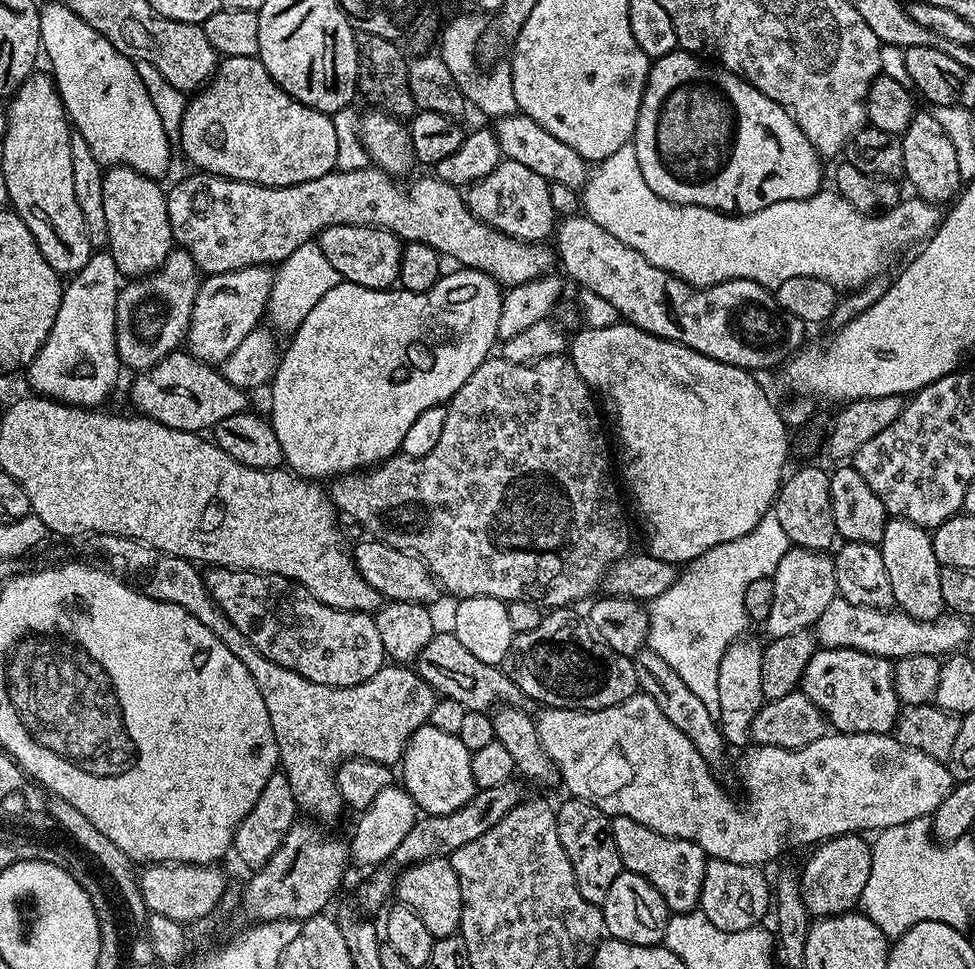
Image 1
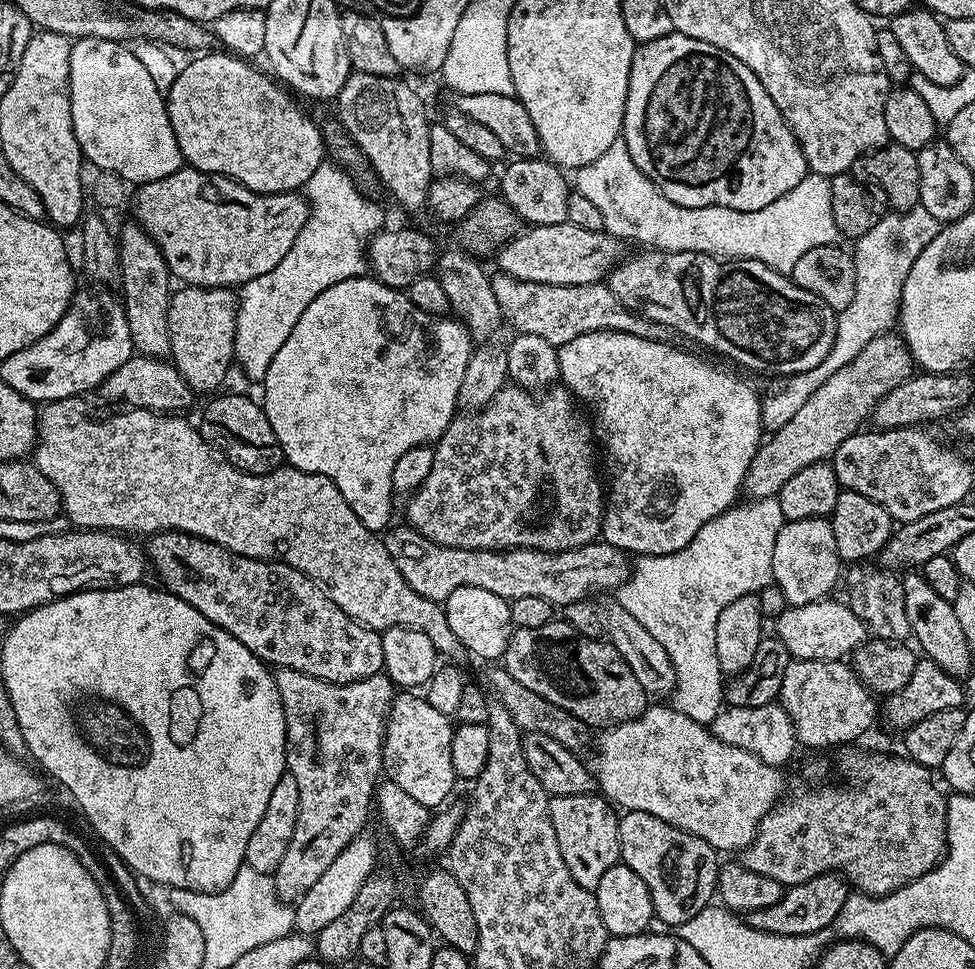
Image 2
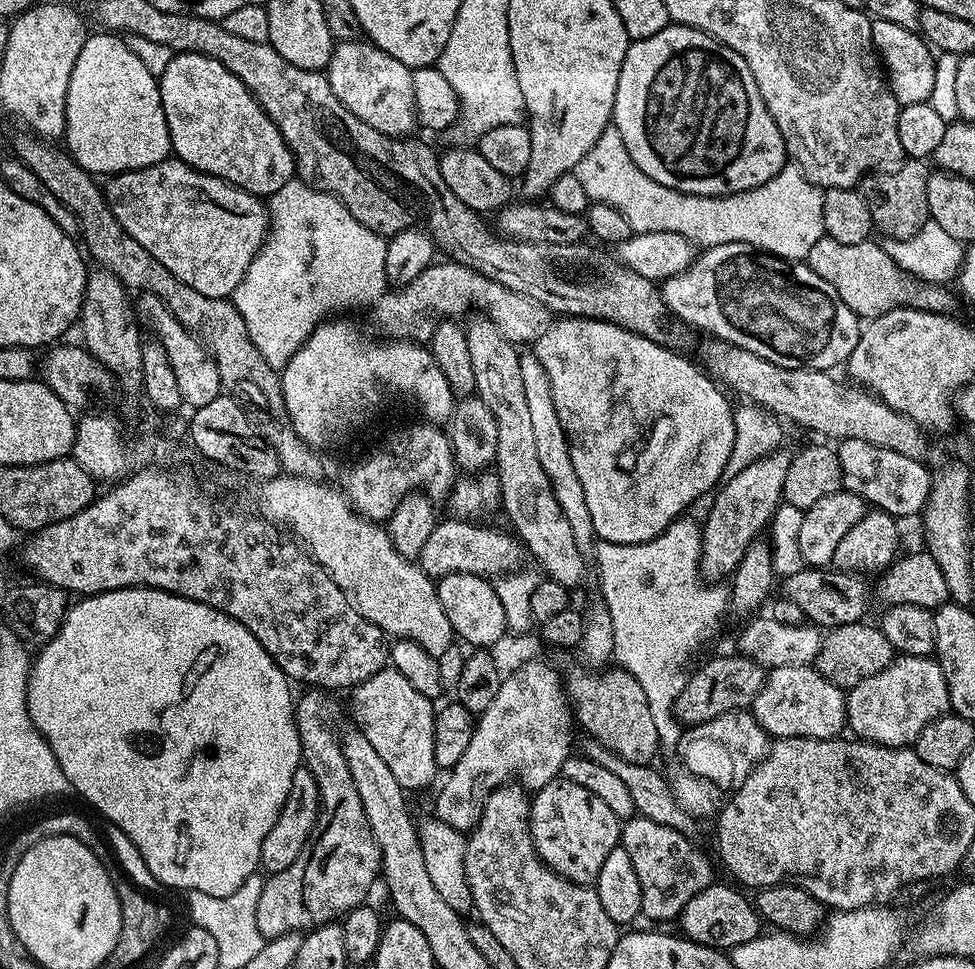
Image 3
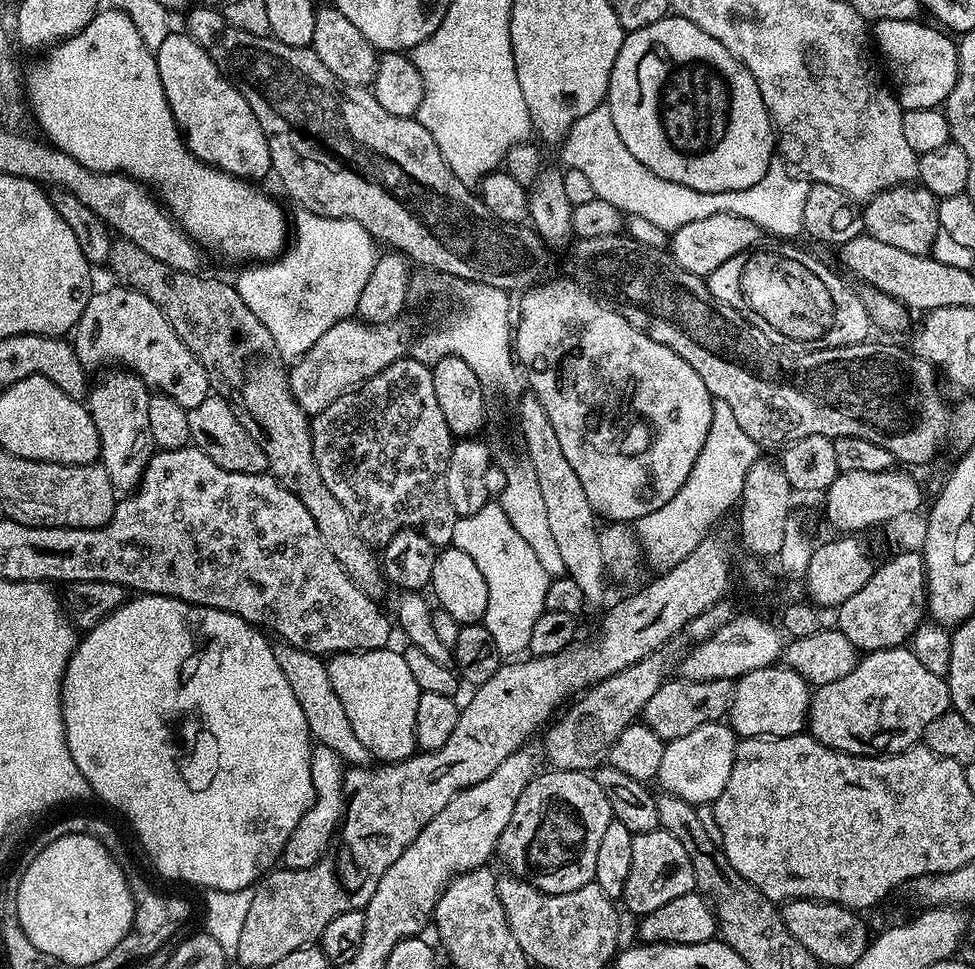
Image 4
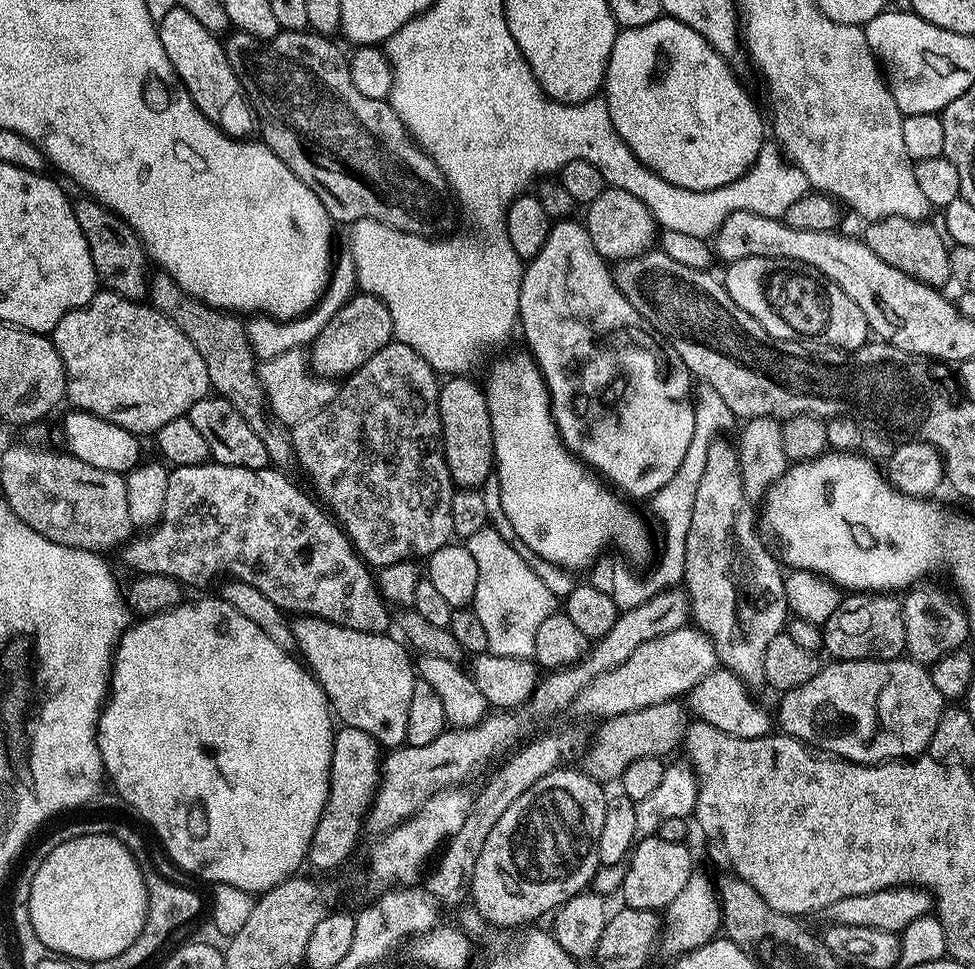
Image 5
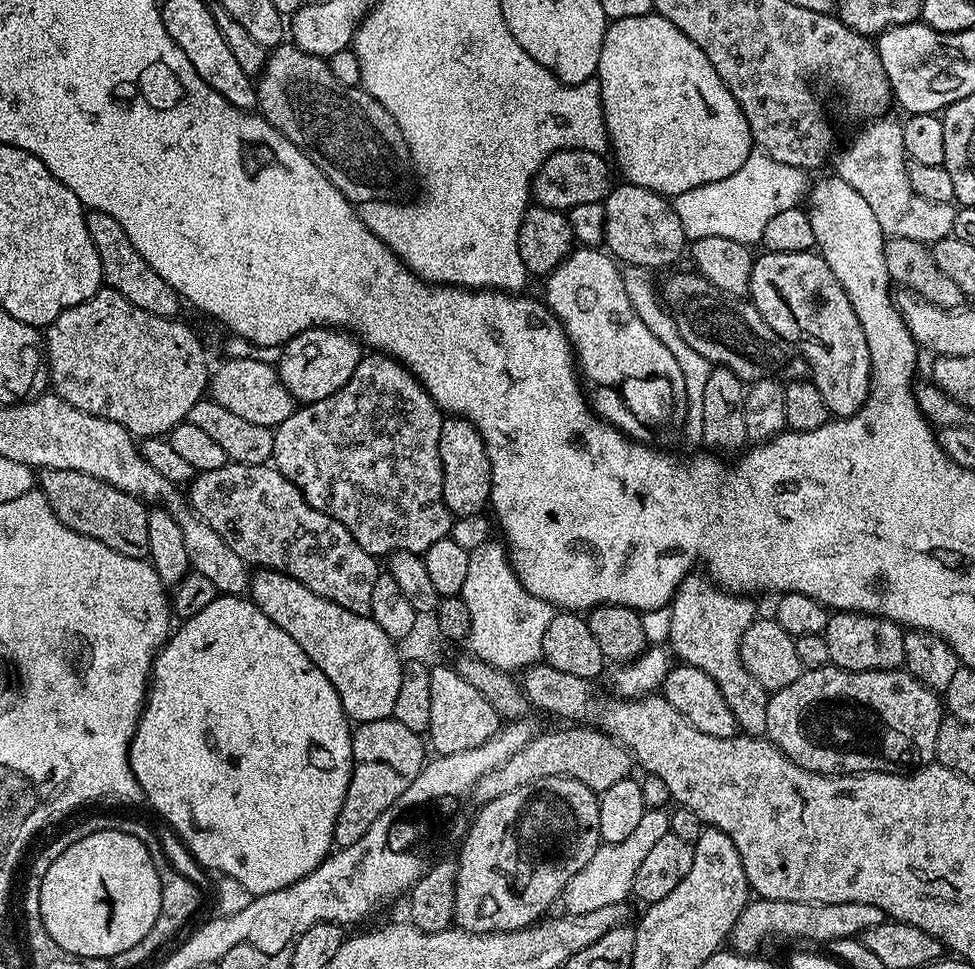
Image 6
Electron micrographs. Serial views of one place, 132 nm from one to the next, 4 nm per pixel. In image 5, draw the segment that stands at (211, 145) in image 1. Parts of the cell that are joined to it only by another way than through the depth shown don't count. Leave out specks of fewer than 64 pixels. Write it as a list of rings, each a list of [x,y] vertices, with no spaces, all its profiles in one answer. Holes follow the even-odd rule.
[[[177,6],[158,21],[158,31],[162,50],[166,50],[166,58],[170,58],[194,106],[198,106],[209,122],[216,124],[227,136],[251,137],[257,127],[256,113],[226,58],[221,37],[206,30],[191,14]]]

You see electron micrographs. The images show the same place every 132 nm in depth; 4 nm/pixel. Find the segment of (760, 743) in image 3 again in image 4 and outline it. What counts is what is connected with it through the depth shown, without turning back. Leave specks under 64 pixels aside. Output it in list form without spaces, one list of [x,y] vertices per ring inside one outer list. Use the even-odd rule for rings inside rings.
[[[724,722],[698,726],[698,730],[691,734],[667,741],[662,754],[662,766],[658,766],[656,775],[658,784],[661,784],[659,787],[697,806],[715,804],[722,790],[726,790],[726,782],[730,782],[737,743],[736,733]]]

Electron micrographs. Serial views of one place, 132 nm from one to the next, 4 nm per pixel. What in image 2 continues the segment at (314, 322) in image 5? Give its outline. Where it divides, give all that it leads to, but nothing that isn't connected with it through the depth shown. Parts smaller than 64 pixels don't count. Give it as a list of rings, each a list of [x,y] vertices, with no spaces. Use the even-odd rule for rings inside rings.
[[[335,162],[320,164],[304,184],[302,195],[308,201],[308,217],[302,234],[294,238],[294,246],[290,246],[286,258],[282,258],[274,270],[246,282],[238,292],[234,360],[238,368],[256,382],[266,378],[274,354],[282,350],[282,342],[290,338],[290,330],[298,326],[302,310],[306,310],[322,290],[369,271],[368,242],[386,224],[383,206],[367,200],[352,175]]]

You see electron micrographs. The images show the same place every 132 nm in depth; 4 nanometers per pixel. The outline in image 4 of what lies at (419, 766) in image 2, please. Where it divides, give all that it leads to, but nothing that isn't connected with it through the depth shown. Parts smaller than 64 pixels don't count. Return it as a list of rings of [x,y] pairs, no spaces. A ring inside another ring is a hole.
[[[389,646],[387,648],[379,648],[378,650],[366,650],[365,652],[338,652],[327,661],[330,683],[334,686],[334,694],[338,694],[338,699],[342,701],[342,707],[346,710],[346,718],[350,718],[350,727],[354,730],[354,734],[358,734],[358,739],[362,741],[362,746],[366,746],[369,757],[376,759],[377,756],[377,761],[380,762],[406,760],[417,751],[414,722],[418,715],[418,698],[420,697],[421,691],[418,682],[414,682],[414,674],[410,674],[410,670],[406,666],[406,658],[404,657],[403,651],[397,650],[395,652],[394,648]]]

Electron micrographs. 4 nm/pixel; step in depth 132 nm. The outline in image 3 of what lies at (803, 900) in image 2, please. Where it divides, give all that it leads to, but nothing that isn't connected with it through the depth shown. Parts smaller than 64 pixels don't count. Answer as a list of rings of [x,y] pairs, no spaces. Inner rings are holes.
[[[719,882],[708,884],[701,892],[694,894],[690,902],[686,902],[686,906],[679,914],[678,925],[680,924],[681,928],[679,931],[687,939],[707,948],[731,950],[742,946],[742,942],[750,942],[762,935],[762,921],[755,903],[749,897],[747,900],[739,887],[728,884]]]

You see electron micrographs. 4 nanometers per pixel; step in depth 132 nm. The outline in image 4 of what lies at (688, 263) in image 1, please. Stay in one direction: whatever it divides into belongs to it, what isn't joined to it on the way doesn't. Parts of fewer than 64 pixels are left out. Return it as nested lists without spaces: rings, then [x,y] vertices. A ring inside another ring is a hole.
[[[607,103],[599,104],[590,114],[578,118],[568,135],[564,137],[562,145],[564,151],[564,164],[574,170],[582,170],[590,183],[595,186],[597,197],[610,202],[625,217],[640,215],[654,222],[654,226],[662,226],[666,233],[673,233],[677,228],[686,226],[686,222],[699,222],[701,218],[710,218],[710,214],[738,214],[738,218],[746,218],[760,227],[761,233],[772,235],[772,238],[784,238],[780,236],[800,236],[804,230],[802,214],[806,210],[806,194],[810,184],[807,179],[793,174],[787,167],[769,167],[766,174],[762,174],[762,182],[750,186],[746,190],[737,192],[703,192],[702,190],[690,190],[690,186],[678,186],[678,182],[666,182],[666,178],[658,178],[654,170],[646,170],[630,150],[626,150],[622,138],[618,138],[618,129],[614,127],[614,118],[610,114]]]

